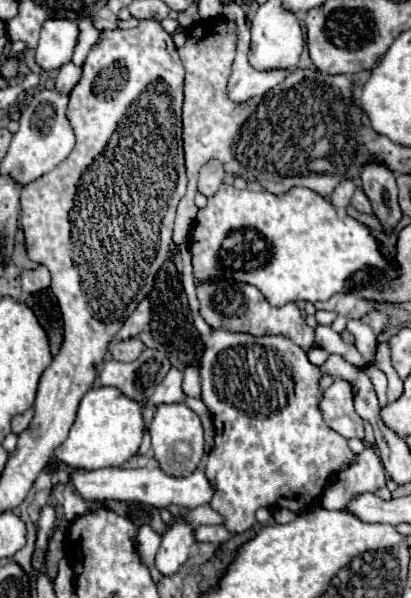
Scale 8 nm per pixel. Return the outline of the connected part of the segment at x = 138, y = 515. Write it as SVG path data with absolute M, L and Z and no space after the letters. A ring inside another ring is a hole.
M128 502L126 504L128 510L122 508L124 516L128 520L132 520L136 526L142 526L142 524L150 524L156 532L164 532L164 522L160 520L160 514L154 506L144 506L140 502Z

